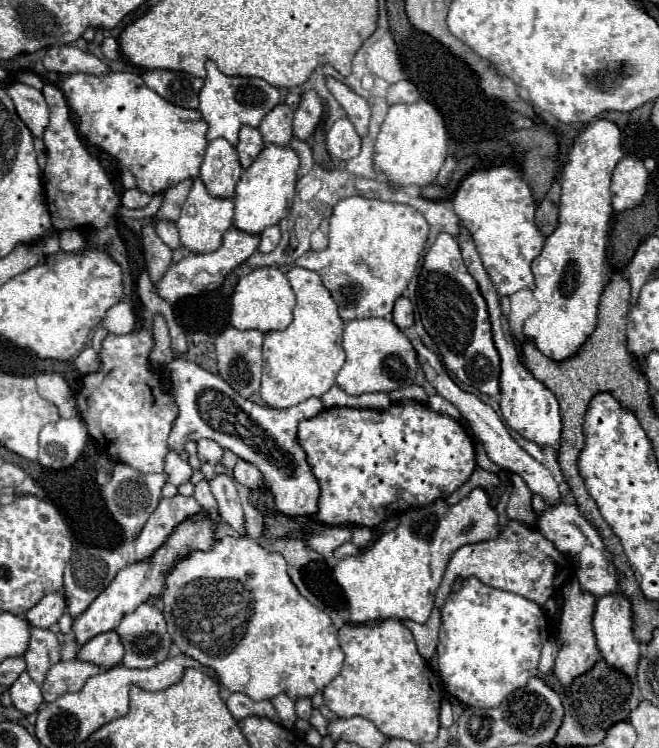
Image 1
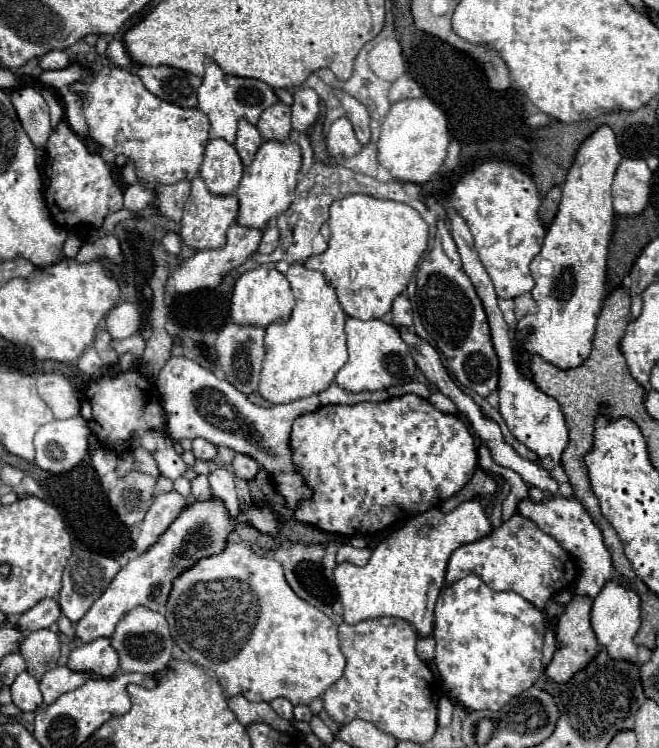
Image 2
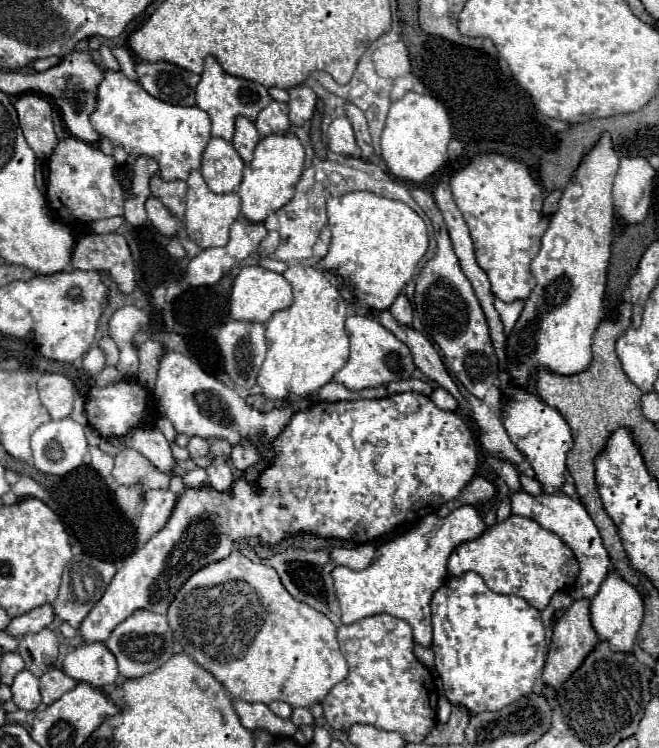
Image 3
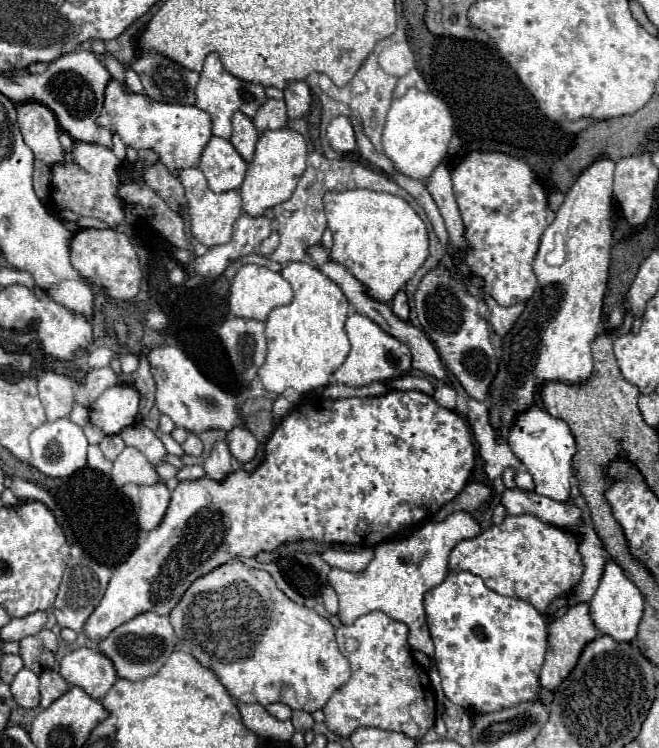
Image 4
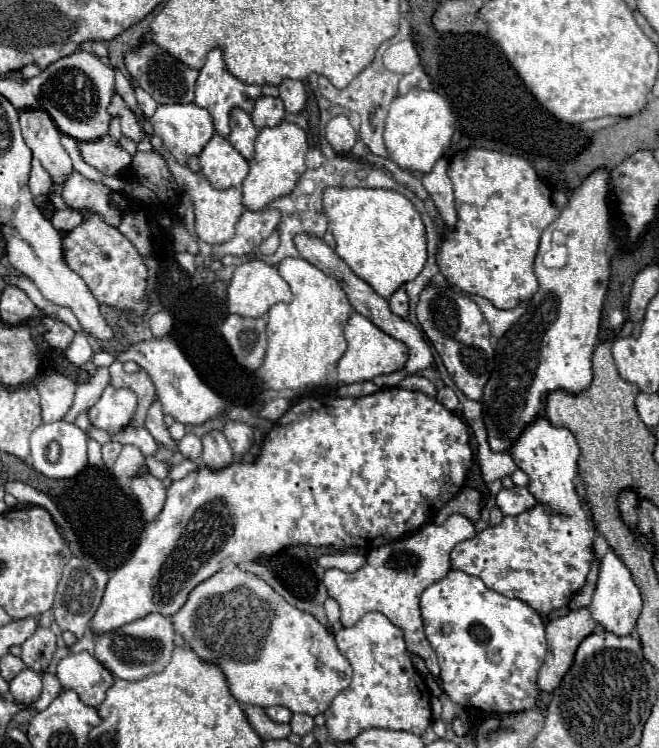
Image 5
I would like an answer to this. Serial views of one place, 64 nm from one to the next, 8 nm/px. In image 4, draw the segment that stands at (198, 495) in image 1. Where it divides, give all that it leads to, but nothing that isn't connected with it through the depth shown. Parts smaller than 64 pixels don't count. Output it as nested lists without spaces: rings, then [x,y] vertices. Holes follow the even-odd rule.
[[[184,466],[178,474],[176,474],[178,480],[198,480],[198,478],[204,478],[204,468],[202,466]]]

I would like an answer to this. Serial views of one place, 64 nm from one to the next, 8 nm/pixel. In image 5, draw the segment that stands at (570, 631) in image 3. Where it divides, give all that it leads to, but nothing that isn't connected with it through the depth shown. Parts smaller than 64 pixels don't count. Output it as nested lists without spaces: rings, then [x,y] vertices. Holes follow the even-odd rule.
[[[588,608],[570,610],[566,616],[550,620],[546,624],[546,640],[548,654],[538,674],[538,688],[544,692],[552,692],[568,668],[574,662],[574,654],[580,642],[596,630],[596,622],[592,620]]]

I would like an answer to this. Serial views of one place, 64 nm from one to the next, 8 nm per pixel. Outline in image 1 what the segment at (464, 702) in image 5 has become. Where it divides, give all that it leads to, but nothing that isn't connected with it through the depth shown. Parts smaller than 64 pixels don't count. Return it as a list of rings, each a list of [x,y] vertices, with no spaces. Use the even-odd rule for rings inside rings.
[[[468,578],[460,592],[452,592],[442,608],[442,628],[438,640],[438,672],[444,688],[468,706],[498,706],[508,694],[524,688],[528,678],[538,676],[538,660],[548,638],[544,610],[520,594],[490,588],[478,578]]]

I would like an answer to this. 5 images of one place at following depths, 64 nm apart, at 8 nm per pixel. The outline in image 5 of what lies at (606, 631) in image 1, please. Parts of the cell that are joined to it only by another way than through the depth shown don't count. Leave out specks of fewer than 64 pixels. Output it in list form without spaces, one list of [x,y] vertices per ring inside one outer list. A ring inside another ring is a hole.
[[[610,550],[600,564],[600,576],[596,582],[596,590],[592,596],[592,604],[588,606],[592,618],[608,632],[616,634],[616,636],[628,636],[634,632],[636,620],[642,612],[642,598],[640,598],[640,590],[636,588],[632,574],[628,572],[628,568],[622,564],[622,560]]]

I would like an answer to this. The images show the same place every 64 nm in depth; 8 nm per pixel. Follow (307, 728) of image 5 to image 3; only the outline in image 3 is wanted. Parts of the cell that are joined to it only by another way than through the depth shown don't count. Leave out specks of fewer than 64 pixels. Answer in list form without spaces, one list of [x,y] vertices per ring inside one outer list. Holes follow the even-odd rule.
[[[294,708],[294,714],[292,714],[292,718],[290,718],[296,726],[302,726],[302,724],[314,724],[314,716],[310,714],[310,710],[308,708]]]

